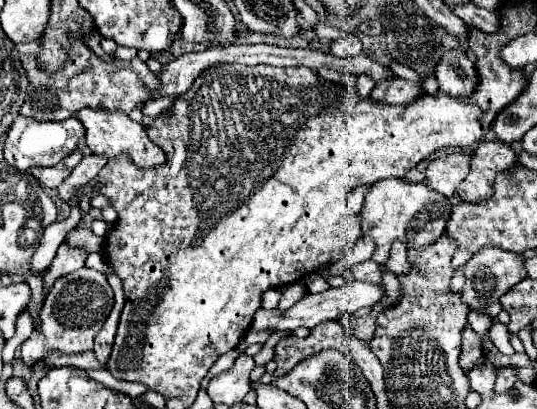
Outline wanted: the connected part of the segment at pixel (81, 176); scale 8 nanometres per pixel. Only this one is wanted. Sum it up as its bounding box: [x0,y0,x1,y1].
[57,154,107,202]

